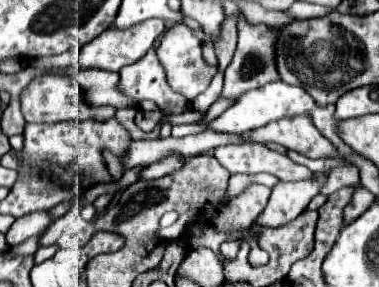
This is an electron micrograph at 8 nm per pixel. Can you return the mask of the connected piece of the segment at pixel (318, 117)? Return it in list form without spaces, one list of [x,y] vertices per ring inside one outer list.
[[[275,80],[275,82],[269,82],[257,90],[249,90],[247,94],[243,94],[233,106],[229,106],[219,118],[211,120],[209,124],[189,124],[189,126],[173,126],[173,136],[175,138],[181,138],[181,136],[191,136],[191,134],[199,134],[203,130],[215,130],[215,132],[225,132],[225,134],[241,134],[241,132],[247,132],[247,130],[253,130],[253,128],[259,128],[259,126],[265,126],[269,122],[275,122],[275,120],[281,120],[281,118],[287,118],[287,116],[299,116],[299,114],[309,114],[309,118],[313,120],[315,128],[325,136],[329,138],[343,154],[353,154],[353,150],[349,146],[345,146],[345,142],[337,136],[335,132],[335,124],[337,120],[333,118],[333,112],[335,112],[335,106],[329,104],[329,106],[317,106],[317,102],[313,102],[313,98],[297,88],[297,86],[289,86],[281,80]]]

